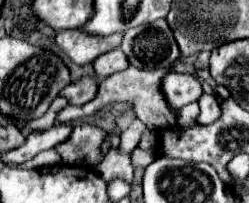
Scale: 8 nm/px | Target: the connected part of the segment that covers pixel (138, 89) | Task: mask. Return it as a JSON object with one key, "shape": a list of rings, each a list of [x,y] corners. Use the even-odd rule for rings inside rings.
{"shape":[[[126,68],[124,72],[116,72],[108,78],[104,78],[100,82],[96,97],[90,102],[82,106],[67,105],[62,109],[56,117],[59,123],[67,123],[69,121],[77,120],[91,114],[98,113],[102,108],[108,104],[116,102],[132,102],[136,116],[152,130],[162,130],[162,128],[172,128],[176,124],[174,112],[172,108],[168,108],[164,104],[164,96],[160,96],[160,80],[168,70],[138,70],[138,68]]]}

